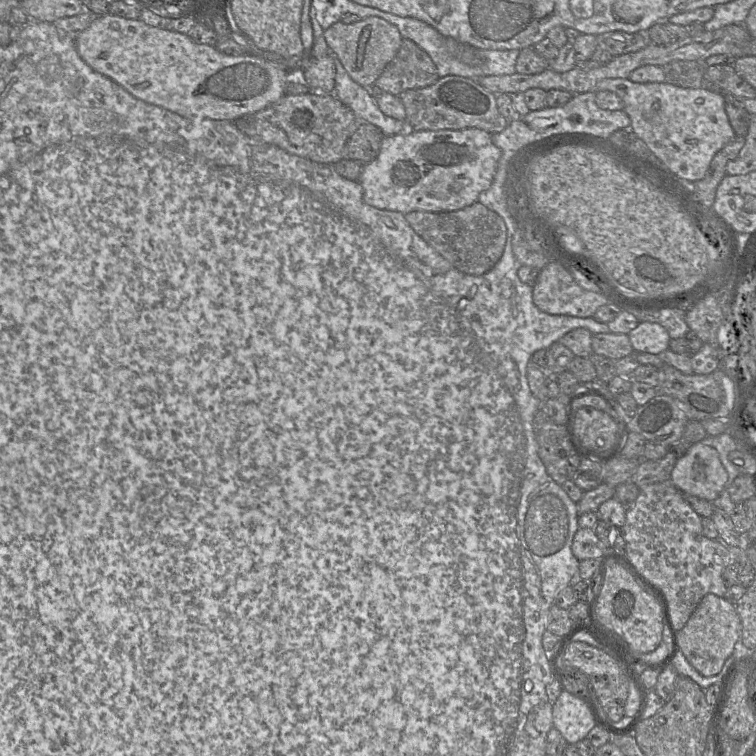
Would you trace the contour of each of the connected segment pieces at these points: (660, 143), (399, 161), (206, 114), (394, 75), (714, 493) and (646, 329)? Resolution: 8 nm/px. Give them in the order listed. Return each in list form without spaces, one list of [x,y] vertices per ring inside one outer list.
[[[623,78],[603,79],[590,92],[611,91],[624,102],[623,111],[631,120],[631,129],[654,155],[679,179],[693,184],[704,178],[715,154],[736,137],[725,111],[724,94],[701,87],[682,88],[666,82],[635,83]]]
[[[467,128],[462,130],[445,129],[436,131],[412,131],[386,136],[382,141],[377,157],[371,162],[364,164],[360,175],[359,183],[363,189],[363,200],[366,204],[377,209],[396,211],[404,215],[413,211],[449,212],[460,210],[477,202],[480,193],[491,186],[500,157],[501,150],[493,143],[492,134],[478,128]]]
[[[110,14],[95,17],[75,44],[79,56],[87,65],[122,86],[137,99],[189,118],[236,121],[266,108],[286,95],[287,74],[282,65],[250,54],[225,55],[214,46],[194,43],[186,34],[152,27],[140,19],[126,19]]]
[[[403,39],[397,54],[375,81],[374,89],[395,96],[437,82],[437,68],[430,56],[409,39]]]
[[[698,442],[678,457],[670,480],[683,494],[716,502],[728,480],[728,474],[718,451]]]
[[[639,322],[628,335],[635,352],[662,355],[669,350],[669,333],[658,323]]]

